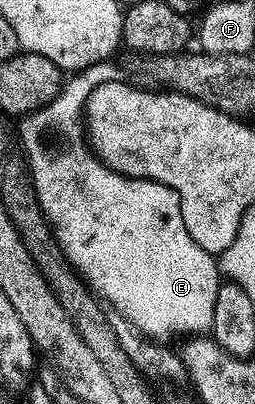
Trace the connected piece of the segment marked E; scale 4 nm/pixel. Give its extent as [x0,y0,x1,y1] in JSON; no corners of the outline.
[17,60,221,340]

